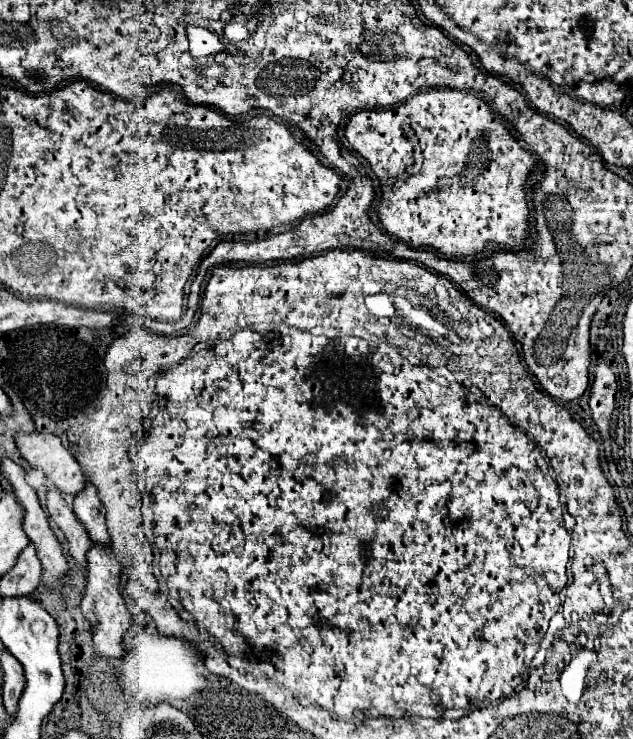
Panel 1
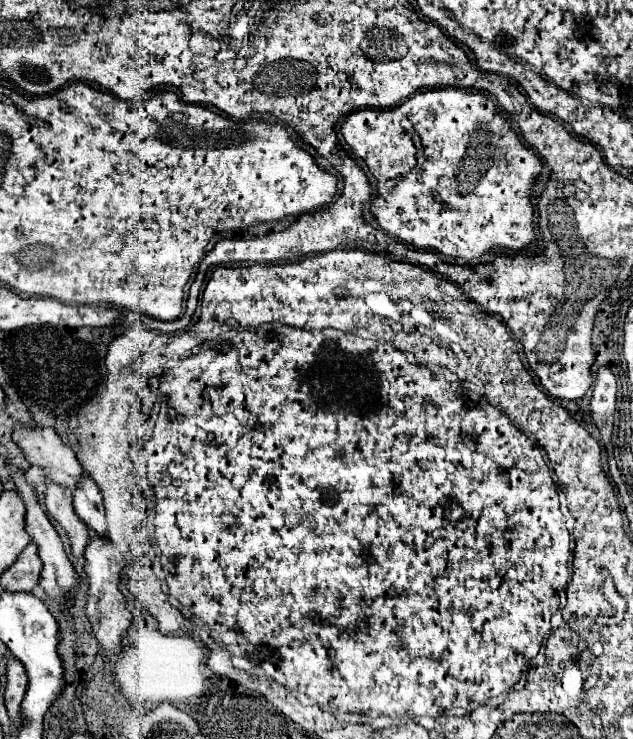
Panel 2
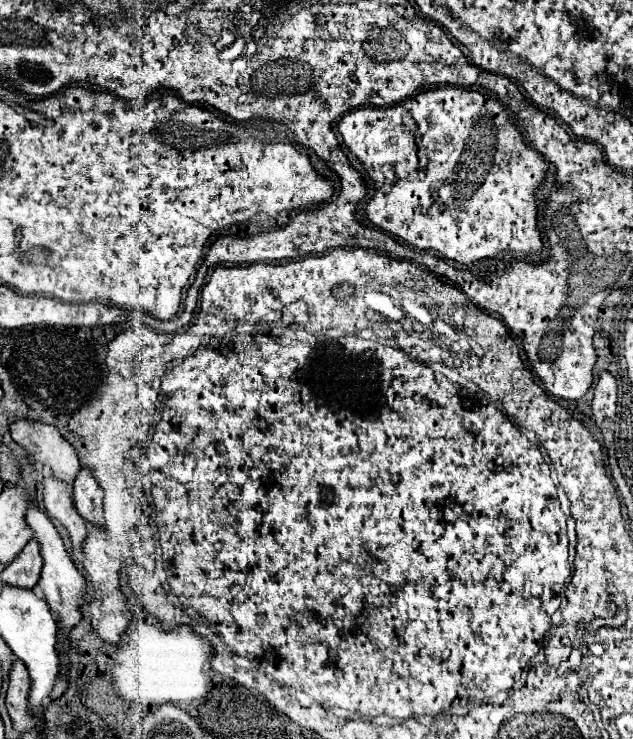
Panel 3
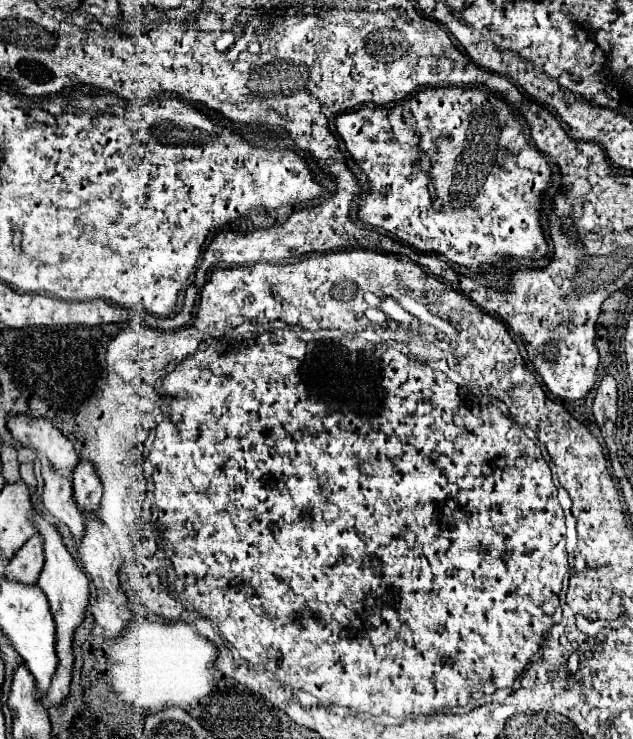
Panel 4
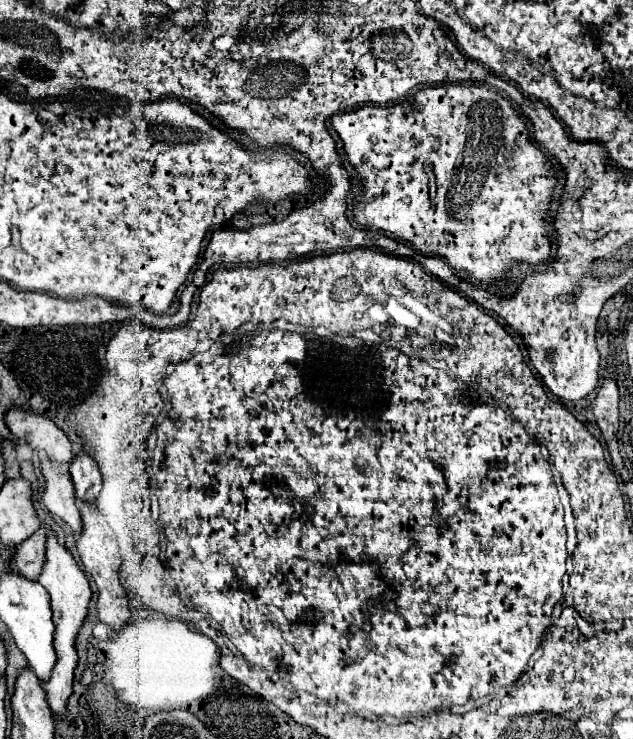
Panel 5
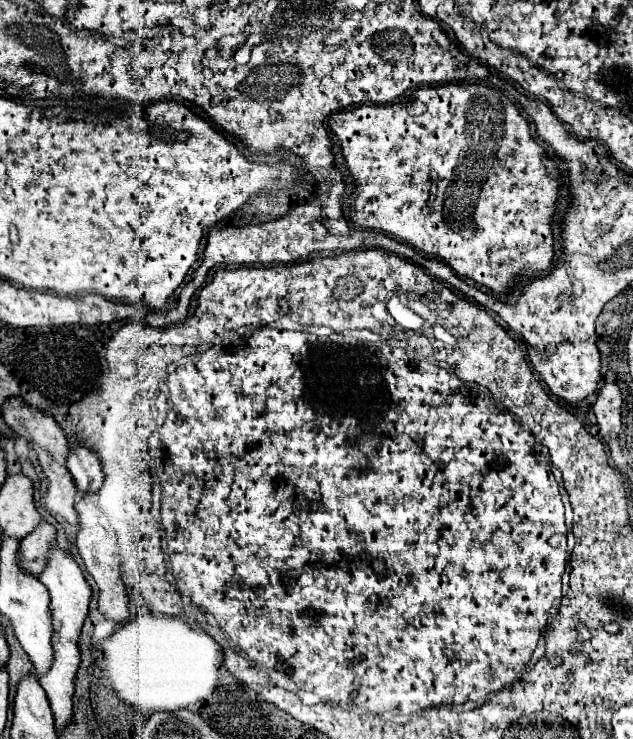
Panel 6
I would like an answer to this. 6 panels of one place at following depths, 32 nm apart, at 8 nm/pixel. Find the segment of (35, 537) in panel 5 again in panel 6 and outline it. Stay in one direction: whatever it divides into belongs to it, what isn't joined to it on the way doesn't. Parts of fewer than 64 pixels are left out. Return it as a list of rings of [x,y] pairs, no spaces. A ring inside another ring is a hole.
[[[42,520],[34,532],[22,538],[20,542],[20,558],[22,558],[22,568],[26,572],[32,572],[34,576],[40,576],[42,570],[48,566],[50,560],[50,550],[56,544],[56,528]]]

